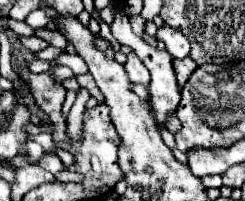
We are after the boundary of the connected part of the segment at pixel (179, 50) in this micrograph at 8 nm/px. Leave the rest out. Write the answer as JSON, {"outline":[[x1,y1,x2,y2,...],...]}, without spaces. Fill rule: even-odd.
{"outline":[[163,25,159,31,157,31,157,39,163,41,167,45,167,51,175,57,175,59,185,59,189,57,189,51,191,51,191,45,187,41,187,37,167,25]]}

